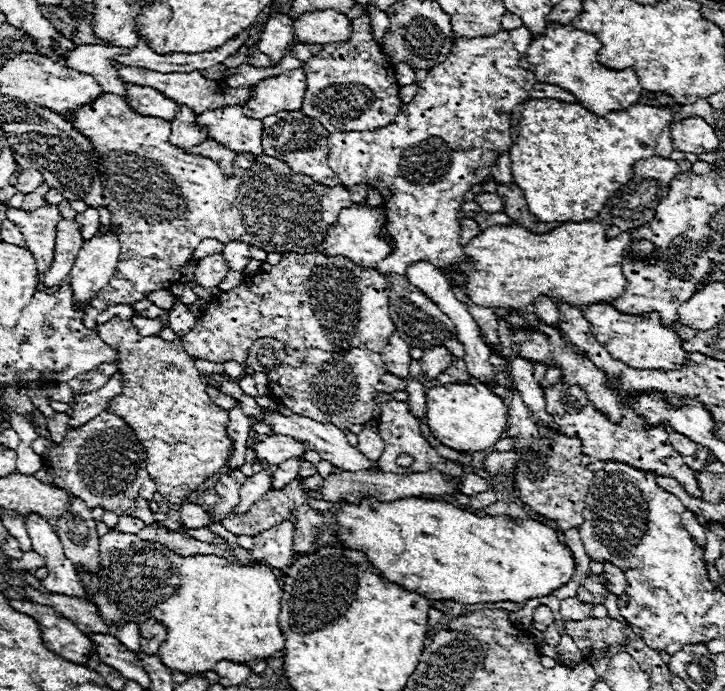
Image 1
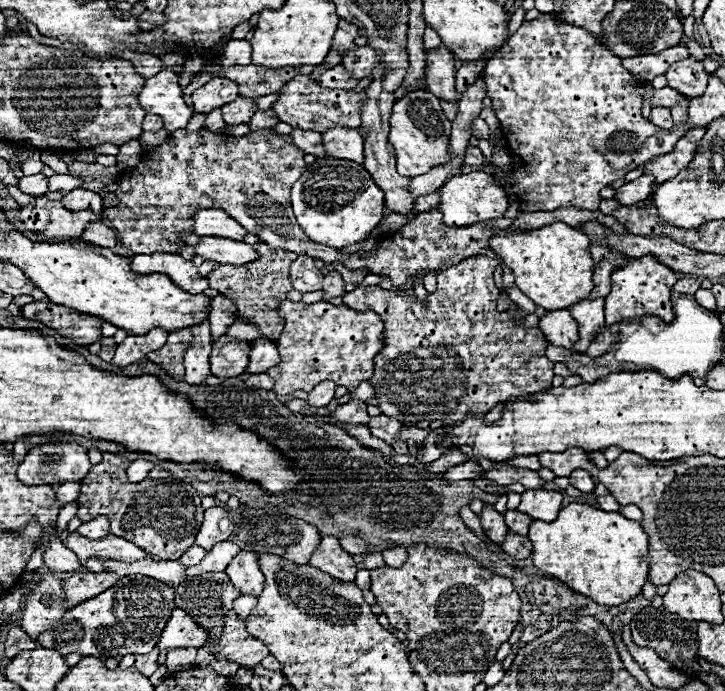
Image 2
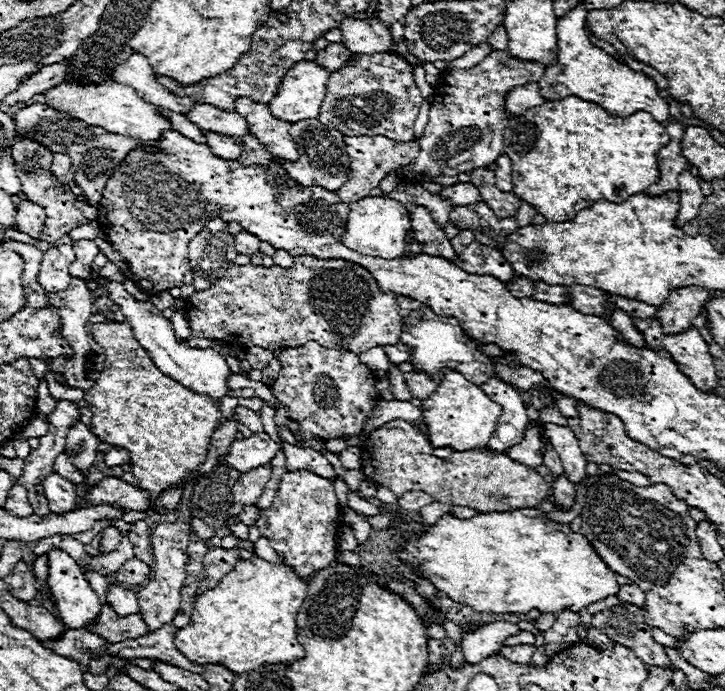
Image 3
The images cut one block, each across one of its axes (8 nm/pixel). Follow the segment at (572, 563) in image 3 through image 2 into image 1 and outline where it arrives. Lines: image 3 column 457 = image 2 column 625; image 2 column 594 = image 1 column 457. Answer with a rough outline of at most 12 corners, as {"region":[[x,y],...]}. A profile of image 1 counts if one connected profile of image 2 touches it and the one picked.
{"region":[[406,498],[330,522],[404,590],[552,594],[570,548],[532,518]]}

